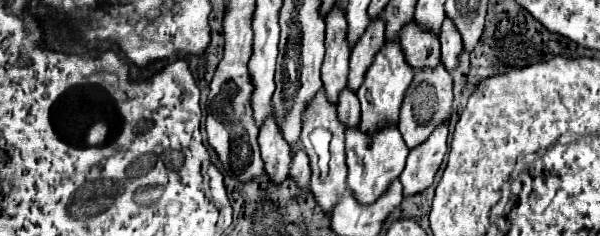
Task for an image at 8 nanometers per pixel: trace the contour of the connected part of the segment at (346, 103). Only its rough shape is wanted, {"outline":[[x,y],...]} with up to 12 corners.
{"outline":[[344,89],[338,101],[338,121],[358,127],[358,97]]}

